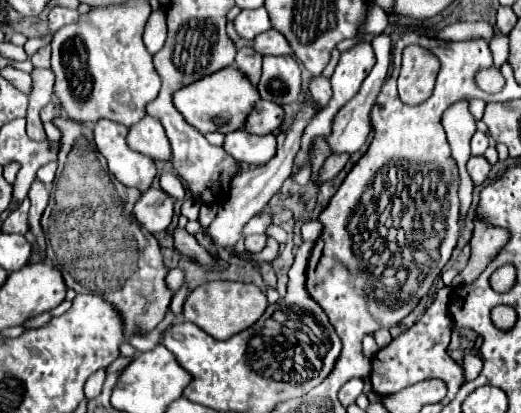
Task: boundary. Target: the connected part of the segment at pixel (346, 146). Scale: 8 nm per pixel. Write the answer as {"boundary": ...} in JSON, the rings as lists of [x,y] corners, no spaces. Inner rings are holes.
{"boundary":[[[380,34],[372,40],[372,48],[374,48],[374,54],[376,54],[376,64],[372,68],[372,72],[368,74],[368,78],[362,82],[358,94],[346,102],[338,114],[334,116],[334,122],[332,122],[332,132],[326,136],[328,140],[328,148],[332,148],[332,154],[354,154],[356,150],[360,150],[360,146],[366,142],[368,134],[370,134],[370,108],[376,104],[376,96],[380,94],[380,88],[386,80],[386,74],[388,74],[388,66],[390,66],[390,38],[386,34]]]}

